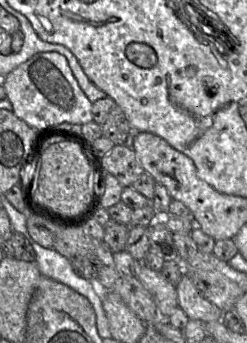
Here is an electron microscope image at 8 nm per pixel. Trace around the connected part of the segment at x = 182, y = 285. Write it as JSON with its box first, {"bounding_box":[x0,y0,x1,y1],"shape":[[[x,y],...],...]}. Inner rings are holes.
{"bounding_box":[176,274,223,323],"shape":[[[183,274],[176,285],[178,307],[187,315],[189,320],[203,323],[221,321],[223,311],[201,296],[192,280]]]}

